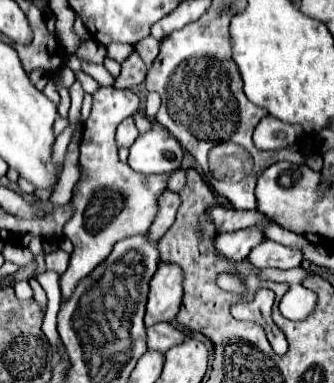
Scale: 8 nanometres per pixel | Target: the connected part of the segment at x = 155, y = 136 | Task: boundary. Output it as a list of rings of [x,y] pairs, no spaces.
[[[153,124],[151,130],[139,134],[129,148],[129,166],[141,174],[165,174],[181,168],[183,148],[175,136],[161,124]]]

